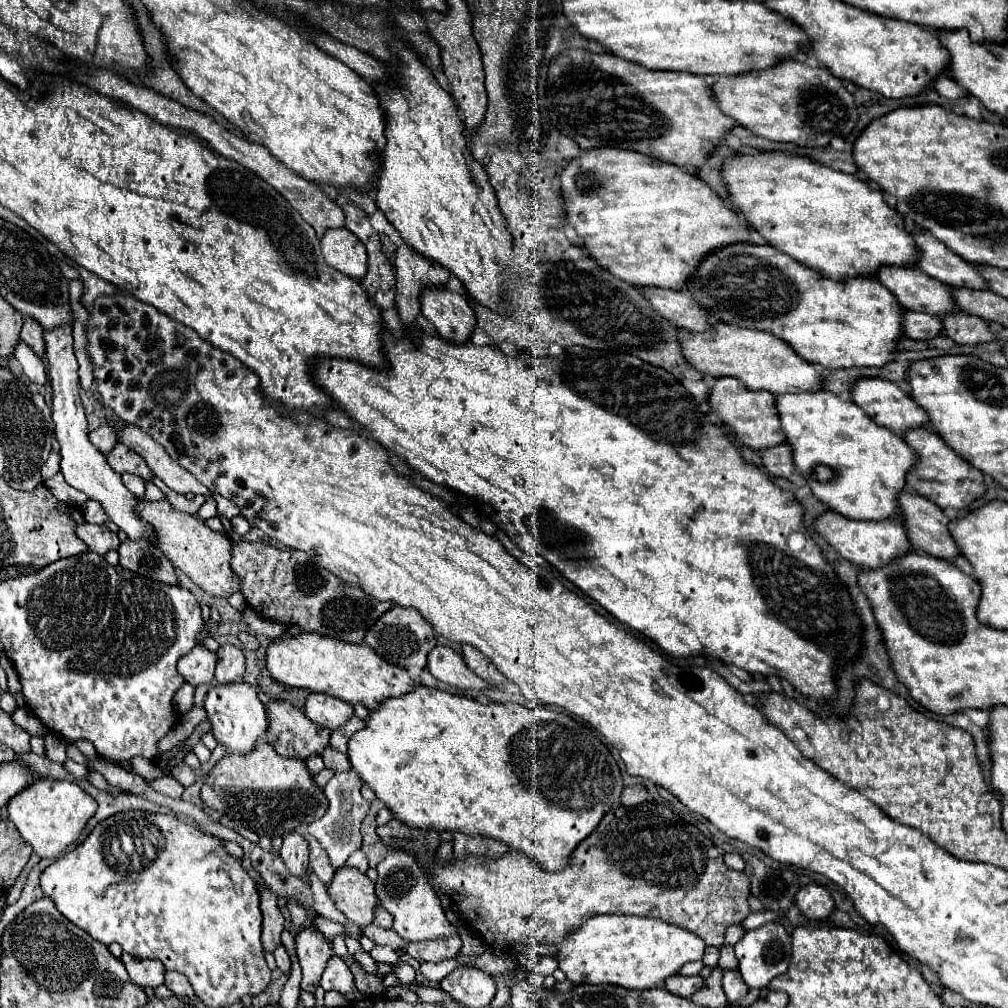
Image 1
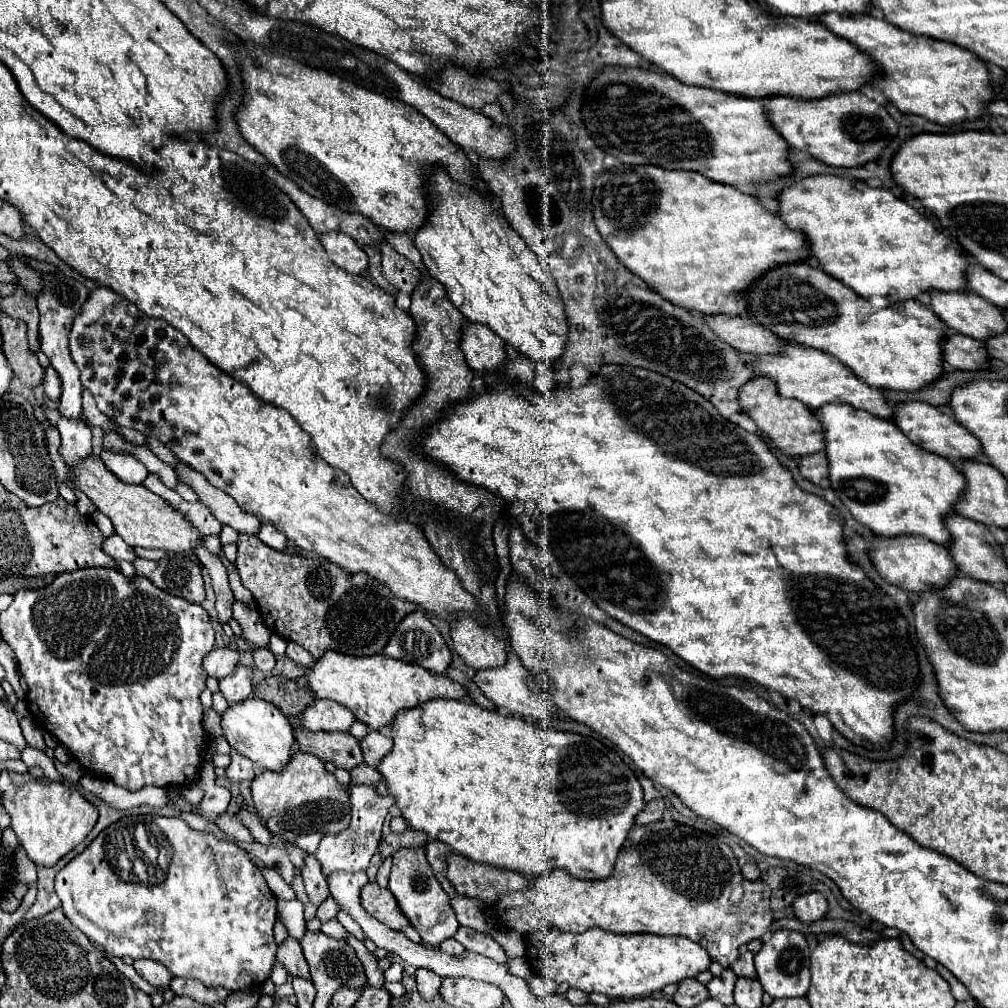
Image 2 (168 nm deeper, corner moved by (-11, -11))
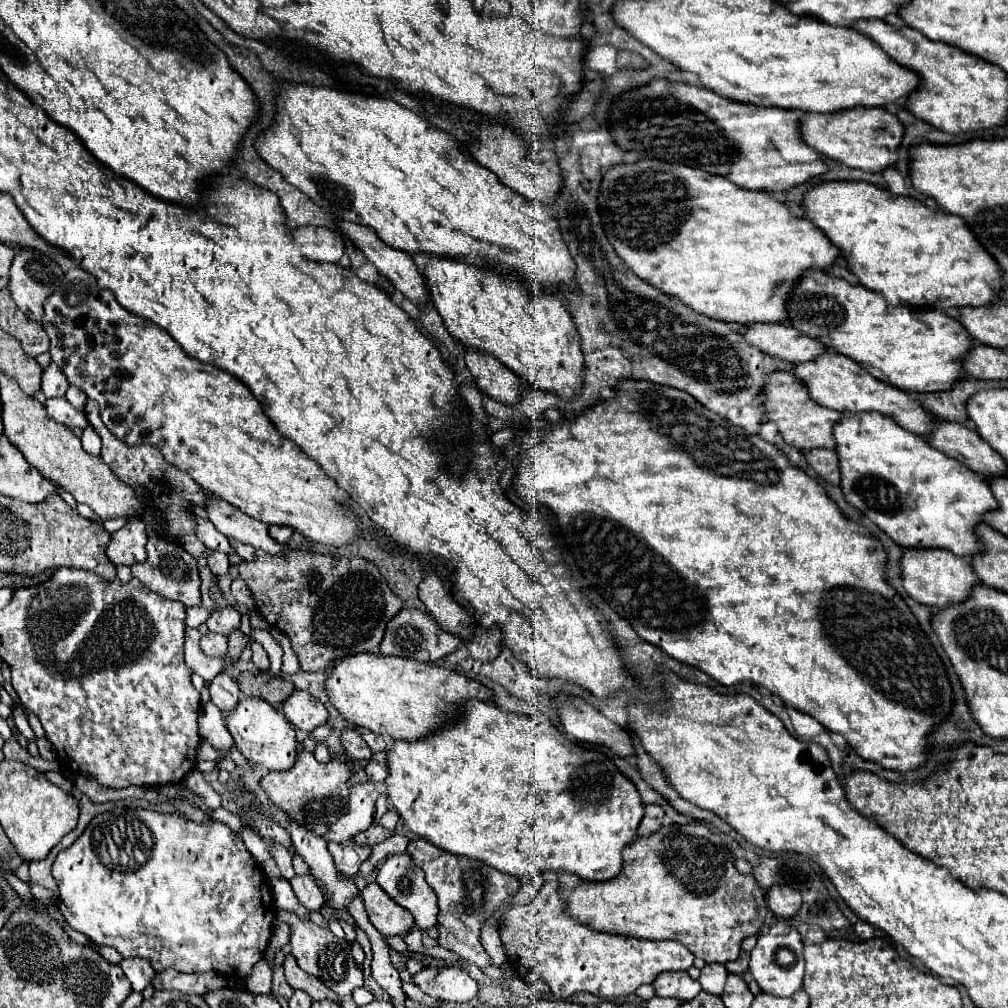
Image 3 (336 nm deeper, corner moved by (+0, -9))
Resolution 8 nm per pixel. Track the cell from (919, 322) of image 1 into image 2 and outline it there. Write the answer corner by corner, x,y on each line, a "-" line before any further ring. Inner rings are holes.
947,334
941,342
941,348
943,348
943,358
947,364
951,364
953,368
957,370
979,370
979,368
985,368
985,360
989,358
987,352
985,352
985,346
981,344
981,340
973,340
965,334

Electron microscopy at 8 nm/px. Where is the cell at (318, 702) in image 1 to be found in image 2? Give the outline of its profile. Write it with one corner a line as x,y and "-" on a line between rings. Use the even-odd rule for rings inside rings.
315,700
301,714
301,724
311,732
349,732
353,722
355,716
331,700

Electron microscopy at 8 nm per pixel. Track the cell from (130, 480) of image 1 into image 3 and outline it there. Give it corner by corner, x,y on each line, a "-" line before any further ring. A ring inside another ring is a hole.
86,426
86,428
82,430
80,440
82,440
82,448
84,448
88,454
94,454
94,456
100,454
100,446
102,446
102,444
100,444
100,436
94,432
92,426

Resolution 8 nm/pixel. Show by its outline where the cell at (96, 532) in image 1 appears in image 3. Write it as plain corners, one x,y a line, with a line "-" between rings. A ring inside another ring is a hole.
132,518
122,530
112,534
106,554
116,566
118,564
132,566
136,562
146,560
146,548
144,548
146,542
148,542
148,536
146,536
144,522
140,518

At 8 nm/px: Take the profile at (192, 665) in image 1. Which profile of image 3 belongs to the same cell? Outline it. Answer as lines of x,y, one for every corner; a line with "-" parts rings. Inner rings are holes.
208,632
206,636
202,636
200,640
200,648
204,650
204,654
208,656
218,656
222,658
226,654
226,648
228,648
228,638
222,636
222,634
216,634
216,632

